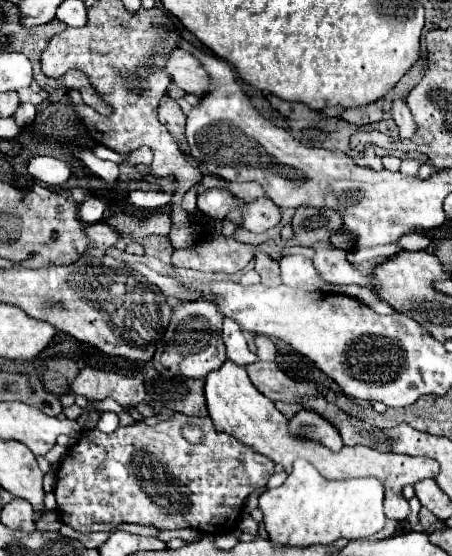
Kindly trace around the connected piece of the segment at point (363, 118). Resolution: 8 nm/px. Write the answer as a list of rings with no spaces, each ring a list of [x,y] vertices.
[[[370,103],[362,109],[346,109],[340,119],[352,123],[352,125],[368,125],[368,123],[374,123],[374,121],[382,121],[386,115],[382,113],[382,109],[376,105],[376,103]]]

